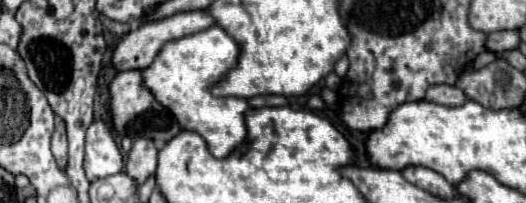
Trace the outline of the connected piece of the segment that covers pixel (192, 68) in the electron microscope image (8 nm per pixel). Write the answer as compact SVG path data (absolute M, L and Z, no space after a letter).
M214 25L214 29L206 29L206 33L194 33L194 37L164 45L162 53L158 53L158 61L146 69L146 85L154 89L154 97L178 117L178 123L186 131L200 133L208 143L210 153L218 159L228 157L242 145L246 139L244 115L252 109L246 99L212 95L212 87L238 65L238 57L238 41L234 41L222 27Z

